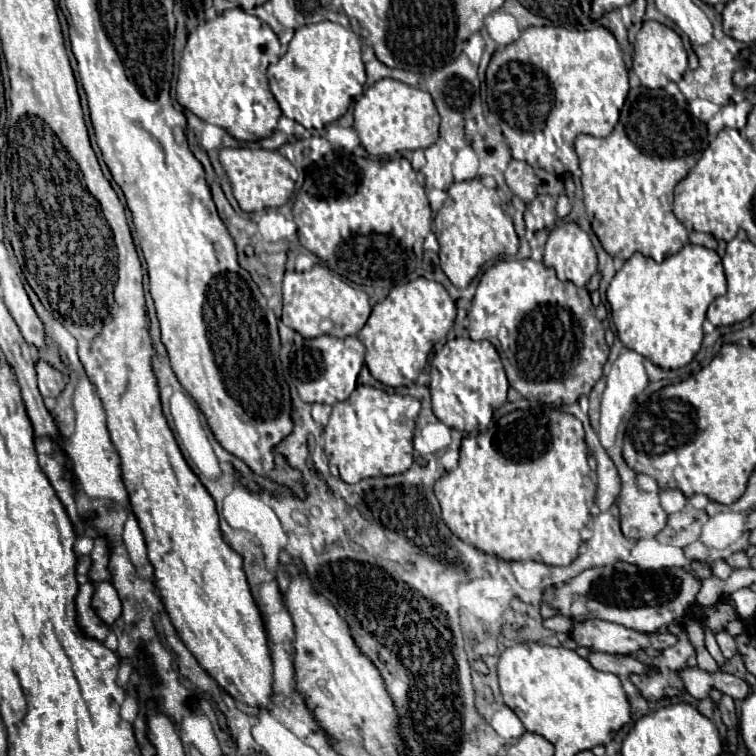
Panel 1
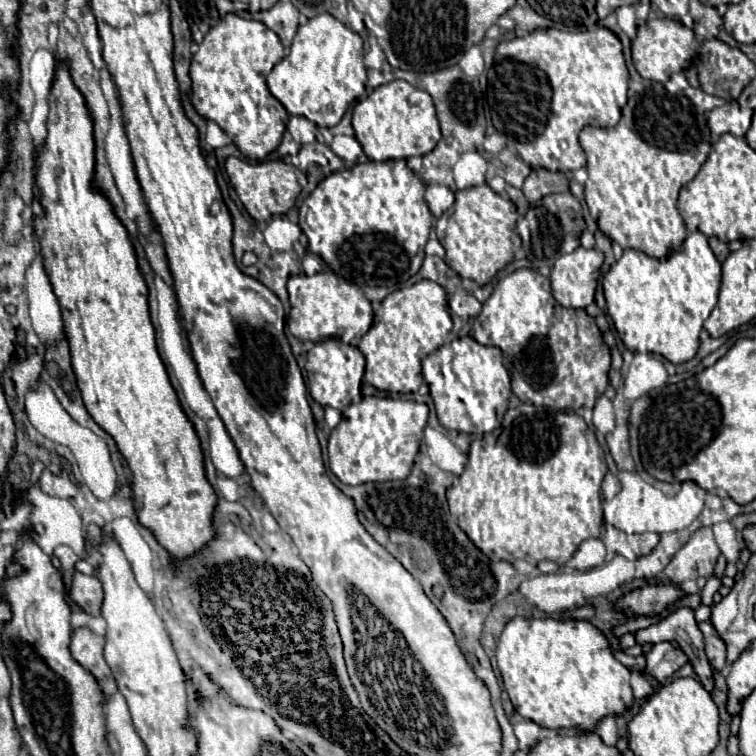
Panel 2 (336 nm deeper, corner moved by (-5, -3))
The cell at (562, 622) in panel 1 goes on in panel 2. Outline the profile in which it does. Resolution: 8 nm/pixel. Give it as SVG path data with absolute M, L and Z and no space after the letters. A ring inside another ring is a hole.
M678 607L674 613L670 613L666 619L640 629L636 635L636 643L662 643L662 641L676 641L680 649L688 655L688 661L692 663L700 683L712 691L714 679L712 679L712 667L708 663L706 651L704 651L704 635L698 629L698 623L694 619L694 609L690 607Z

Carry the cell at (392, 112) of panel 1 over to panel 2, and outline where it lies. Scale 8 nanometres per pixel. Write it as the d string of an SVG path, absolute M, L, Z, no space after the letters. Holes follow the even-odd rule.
M402 79L380 85L362 101L358 101L352 111L352 127L370 161L426 155L440 141L440 125L436 119L432 97Z

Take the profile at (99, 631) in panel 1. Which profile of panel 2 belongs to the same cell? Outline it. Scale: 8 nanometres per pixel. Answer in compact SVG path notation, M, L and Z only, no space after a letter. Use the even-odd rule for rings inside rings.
M78 627L72 635L72 645L70 645L72 657L86 667L102 685L104 695L110 695L114 691L114 681L112 681L112 671L108 669L104 661L104 637L90 631L88 627Z

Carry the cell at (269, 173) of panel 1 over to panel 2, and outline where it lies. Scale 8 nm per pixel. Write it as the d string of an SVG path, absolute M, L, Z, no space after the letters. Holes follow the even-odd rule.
M238 157L226 159L226 173L230 183L234 185L240 201L244 203L246 211L254 221L266 221L272 215L286 213L294 207L296 197L307 184L307 177L290 163L284 161L262 161L262 163L248 163Z

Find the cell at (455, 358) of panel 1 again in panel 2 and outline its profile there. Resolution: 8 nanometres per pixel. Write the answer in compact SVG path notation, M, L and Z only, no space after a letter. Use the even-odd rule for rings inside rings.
M460 337L430 353L422 361L422 375L430 387L438 421L446 429L462 433L488 433L500 427L498 405L504 401L506 413L512 391L511 377L502 365L502 351L498 347L480 345L472 337Z

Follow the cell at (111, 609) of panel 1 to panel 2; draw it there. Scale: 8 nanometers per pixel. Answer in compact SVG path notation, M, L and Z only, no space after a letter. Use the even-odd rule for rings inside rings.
M76 571L74 581L72 581L72 589L70 589L70 597L88 615L100 617L100 605L104 601L104 593L102 593L102 585L100 585L98 577L90 577L90 575Z

